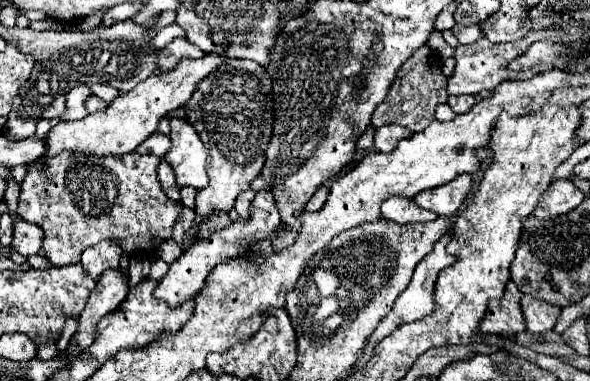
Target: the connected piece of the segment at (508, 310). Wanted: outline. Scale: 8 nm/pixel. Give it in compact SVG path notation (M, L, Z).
M507 282L505 296L499 302L489 302L487 314L481 322L481 330L489 334L519 334L527 330L521 312L521 294L515 284Z

